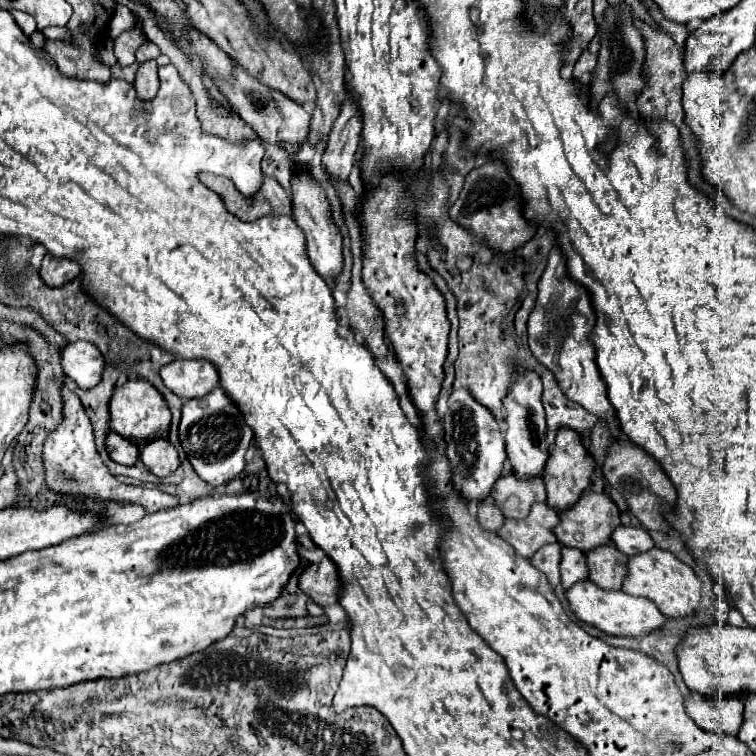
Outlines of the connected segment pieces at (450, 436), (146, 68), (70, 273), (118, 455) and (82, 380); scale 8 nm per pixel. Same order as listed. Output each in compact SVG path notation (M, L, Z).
M467 388L453 390L447 400L447 412L443 418L447 456L453 466L453 484L461 490L467 500L487 498L491 486L501 476L505 464L505 442L501 436L501 426L489 408L481 406Z
M147 60L143 64L139 64L139 70L135 74L135 90L137 90L137 98L139 100L151 100L157 94L157 62L155 60Z
M45 256L43 258L43 264L41 264L41 280L47 284L47 286L63 286L67 282L71 282L73 278L79 276L79 264L73 264L73 260L53 260L51 256Z
M109 432L107 434L107 440L105 440L105 446L107 446L107 452L111 456L113 462L119 462L119 464L125 464L125 466L131 466L139 460L139 450L133 442L117 436L117 432Z
M69 342L61 350L61 368L65 376L77 382L79 388L93 388L101 380L103 366L105 360L91 342Z

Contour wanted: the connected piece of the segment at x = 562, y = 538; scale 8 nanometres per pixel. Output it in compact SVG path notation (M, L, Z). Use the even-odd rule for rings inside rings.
M585 490L571 508L559 512L559 524L553 528L553 534L563 546L573 546L587 552L589 548L595 548L595 544L605 544L615 526L619 526L619 508L613 504L613 500L605 494Z

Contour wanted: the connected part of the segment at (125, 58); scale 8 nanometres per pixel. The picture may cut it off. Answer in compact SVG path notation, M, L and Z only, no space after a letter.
M139 24L133 30L117 36L113 40L113 52L115 52L117 62L121 66L131 66L135 62L135 50L137 50L137 46L141 46L141 42L145 42L145 36L143 36Z

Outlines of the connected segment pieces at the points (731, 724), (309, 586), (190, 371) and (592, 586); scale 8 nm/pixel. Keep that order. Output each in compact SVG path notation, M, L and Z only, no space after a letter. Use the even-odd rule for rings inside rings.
M689 694L685 696L685 710L703 730L737 734L743 716L743 702L737 696L719 700L713 696Z
M325 556L317 564L309 564L299 574L299 588L319 606L327 608L337 602L339 576L335 564Z
M173 360L161 368L161 380L179 398L201 398L219 384L217 370L205 360Z
M579 580L569 590L565 590L565 596L567 596L571 612L581 622L591 624L605 634L645 636L645 634L649 634L651 630L659 628L665 622L665 616L659 612L659 608L651 600L629 596L623 590L603 590L591 580Z

